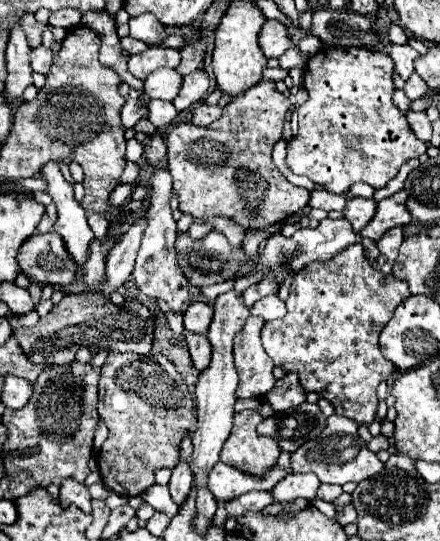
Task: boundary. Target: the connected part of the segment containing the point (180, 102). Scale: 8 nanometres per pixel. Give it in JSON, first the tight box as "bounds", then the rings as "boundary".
{"bounds":[173,71,209,111],"boundary":[[[195,71],[191,75],[185,75],[183,85],[173,101],[175,109],[183,111],[183,109],[195,105],[197,101],[201,101],[207,95],[207,89],[209,89],[209,79],[207,79],[205,71]]]}

